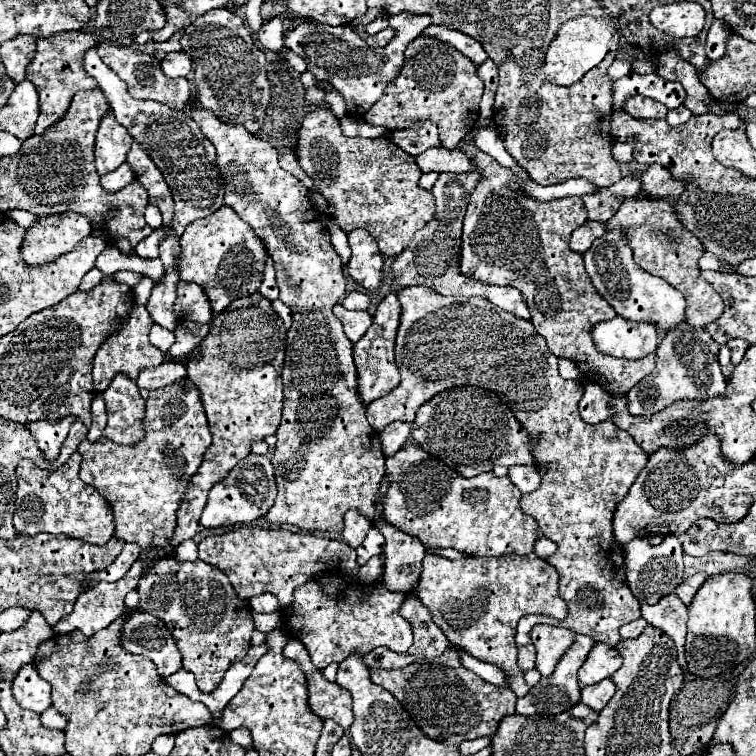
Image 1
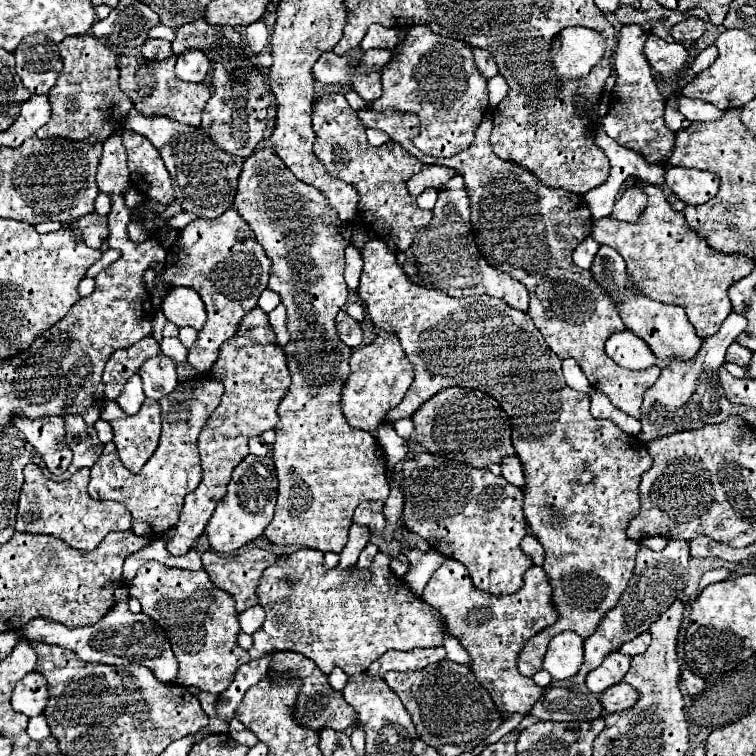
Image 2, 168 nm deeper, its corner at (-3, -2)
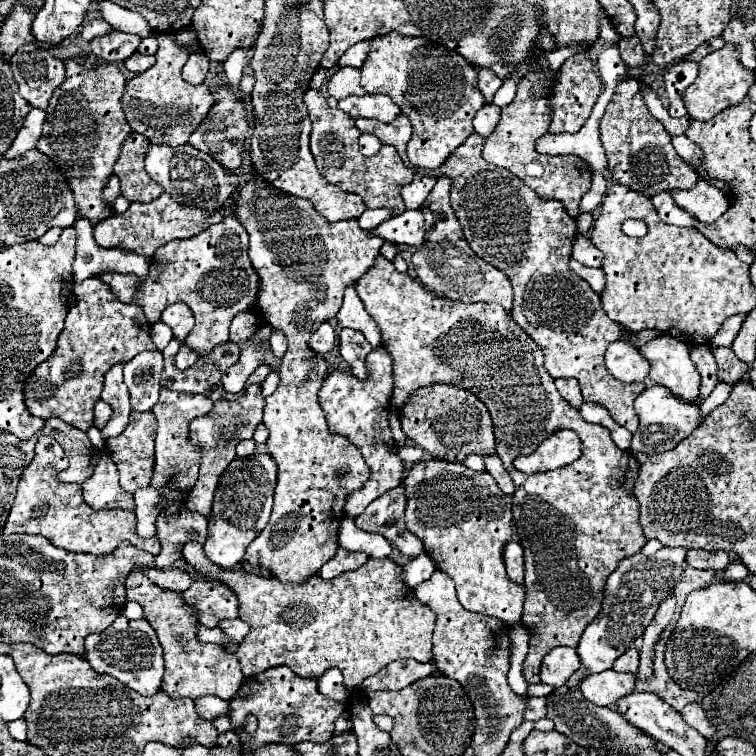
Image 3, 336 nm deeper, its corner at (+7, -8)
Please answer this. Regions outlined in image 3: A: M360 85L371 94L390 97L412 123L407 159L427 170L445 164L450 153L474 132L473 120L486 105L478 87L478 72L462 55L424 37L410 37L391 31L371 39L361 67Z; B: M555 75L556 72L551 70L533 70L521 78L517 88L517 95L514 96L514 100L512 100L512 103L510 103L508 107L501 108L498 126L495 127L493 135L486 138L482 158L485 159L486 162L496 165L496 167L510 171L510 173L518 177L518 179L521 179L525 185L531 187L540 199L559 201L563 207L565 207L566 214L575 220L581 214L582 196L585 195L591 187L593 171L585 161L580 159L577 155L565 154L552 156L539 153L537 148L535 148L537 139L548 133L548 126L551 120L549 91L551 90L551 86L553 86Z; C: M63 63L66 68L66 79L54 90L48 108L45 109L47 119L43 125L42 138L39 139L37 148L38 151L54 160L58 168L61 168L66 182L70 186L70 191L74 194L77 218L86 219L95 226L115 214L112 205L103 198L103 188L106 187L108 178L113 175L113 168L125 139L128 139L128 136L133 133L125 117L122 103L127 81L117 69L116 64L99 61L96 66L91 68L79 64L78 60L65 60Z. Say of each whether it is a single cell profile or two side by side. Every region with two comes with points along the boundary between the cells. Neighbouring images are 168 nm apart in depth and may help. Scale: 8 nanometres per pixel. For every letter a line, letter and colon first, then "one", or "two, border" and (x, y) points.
A: one
B: one
C: one

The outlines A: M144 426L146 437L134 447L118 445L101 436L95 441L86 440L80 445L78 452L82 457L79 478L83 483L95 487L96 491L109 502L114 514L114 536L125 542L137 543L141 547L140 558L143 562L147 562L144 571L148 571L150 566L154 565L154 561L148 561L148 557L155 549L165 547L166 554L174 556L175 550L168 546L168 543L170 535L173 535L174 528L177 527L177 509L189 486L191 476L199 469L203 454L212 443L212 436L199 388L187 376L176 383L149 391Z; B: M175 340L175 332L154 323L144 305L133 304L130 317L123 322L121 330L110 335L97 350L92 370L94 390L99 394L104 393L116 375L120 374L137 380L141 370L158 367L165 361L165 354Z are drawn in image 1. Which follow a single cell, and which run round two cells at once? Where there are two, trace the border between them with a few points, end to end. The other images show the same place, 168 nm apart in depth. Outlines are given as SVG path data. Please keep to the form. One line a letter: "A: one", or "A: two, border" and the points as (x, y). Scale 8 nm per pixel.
A: one
B: two, border (153, 321), (148, 333), (149, 341), (165, 353)

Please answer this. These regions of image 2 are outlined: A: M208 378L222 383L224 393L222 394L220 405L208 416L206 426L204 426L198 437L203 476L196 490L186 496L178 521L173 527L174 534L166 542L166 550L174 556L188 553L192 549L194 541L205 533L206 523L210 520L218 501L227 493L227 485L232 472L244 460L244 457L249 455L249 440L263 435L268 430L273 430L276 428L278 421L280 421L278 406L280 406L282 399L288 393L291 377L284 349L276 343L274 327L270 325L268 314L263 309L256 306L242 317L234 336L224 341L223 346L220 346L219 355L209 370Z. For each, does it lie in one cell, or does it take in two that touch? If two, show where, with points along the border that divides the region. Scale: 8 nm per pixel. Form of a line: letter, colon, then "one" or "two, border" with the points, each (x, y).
A: one

